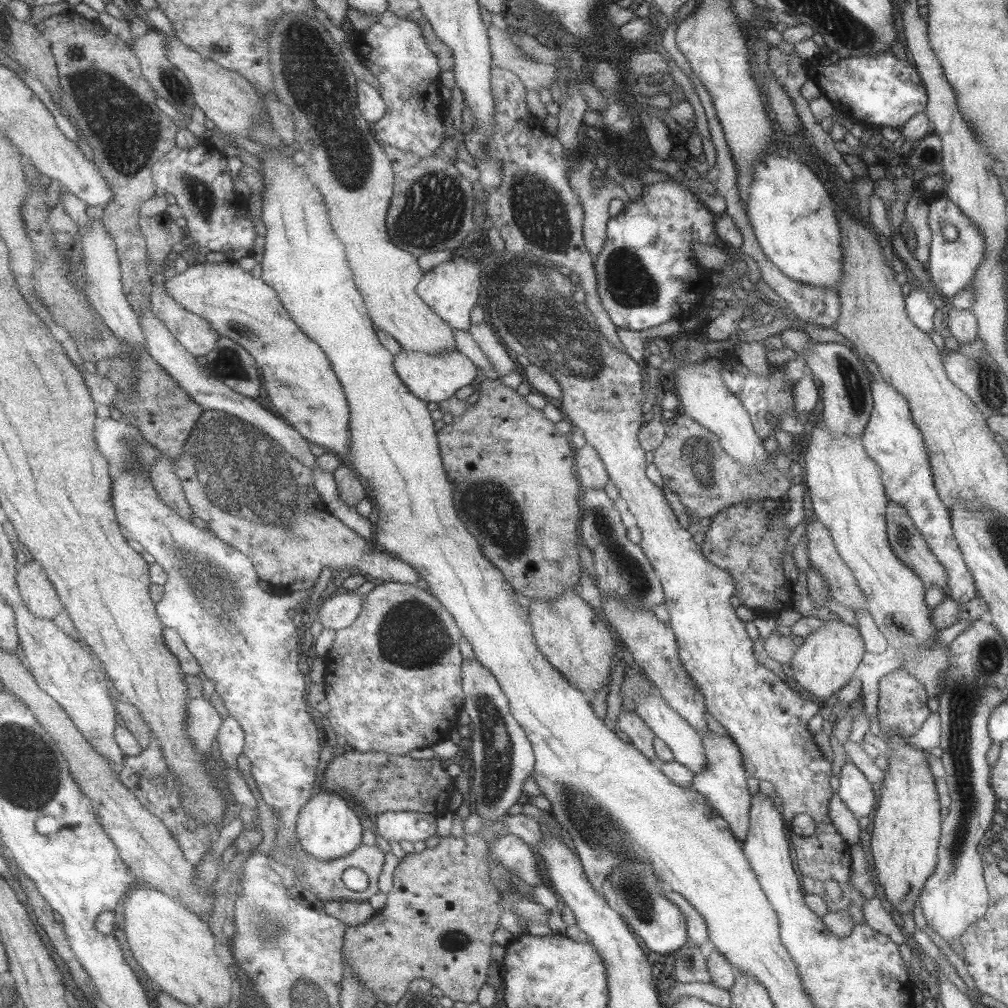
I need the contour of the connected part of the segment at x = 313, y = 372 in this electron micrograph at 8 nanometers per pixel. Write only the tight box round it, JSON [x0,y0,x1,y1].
[162,261,351,459]

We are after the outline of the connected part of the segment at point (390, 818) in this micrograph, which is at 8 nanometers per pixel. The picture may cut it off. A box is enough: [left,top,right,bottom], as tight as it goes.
[376,812,437,843]

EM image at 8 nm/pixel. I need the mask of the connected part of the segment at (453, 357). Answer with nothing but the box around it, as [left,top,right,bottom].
[394,350,484,403]

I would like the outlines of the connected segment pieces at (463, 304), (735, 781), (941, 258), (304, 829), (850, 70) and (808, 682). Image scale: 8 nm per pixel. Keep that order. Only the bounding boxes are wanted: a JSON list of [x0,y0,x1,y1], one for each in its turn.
[[418,254,484,331],[692,734,750,842],[925,195,984,298],[298,791,364,862],[806,52,926,129],[788,619,865,704]]

